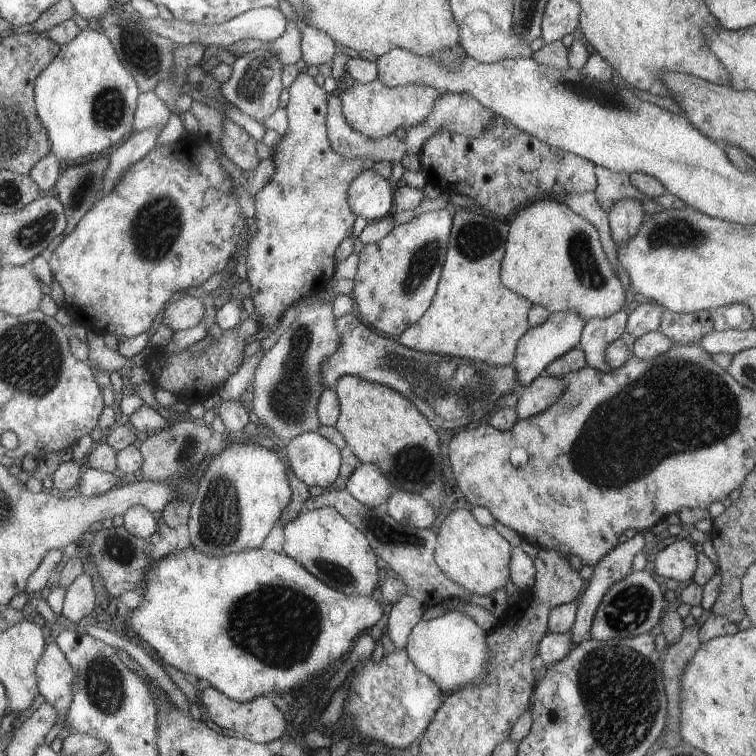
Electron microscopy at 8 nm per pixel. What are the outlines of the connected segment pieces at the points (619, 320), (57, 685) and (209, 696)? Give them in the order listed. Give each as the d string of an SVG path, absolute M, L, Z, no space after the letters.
M621 308L619 312L607 317L594 317L586 322L582 328L582 336L578 347L586 353L586 364L589 368L600 370L601 372L611 372L612 368L605 363L603 350L607 348L609 342L619 338L619 334L625 332L626 320L629 311Z
M49 640L47 648L43 648L42 658L35 664L35 676L39 694L51 708L55 708L57 714L57 722L45 734L44 744L51 744L55 737L70 731L65 724L65 712L70 707L71 696L74 695L75 670L62 649L53 640Z
M210 685L201 692L200 696L202 711L207 713L217 726L220 726L222 729L232 730L243 739L254 743L267 743L275 740L275 738L280 738L283 730L285 730L283 714L273 706L271 700L263 698L263 695L257 696L253 700L249 700L249 702L239 702L231 700L230 697L225 696Z

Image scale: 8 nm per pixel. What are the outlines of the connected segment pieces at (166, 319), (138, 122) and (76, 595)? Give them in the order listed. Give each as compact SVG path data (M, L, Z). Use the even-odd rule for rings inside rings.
M181 294L163 310L161 325L171 332L196 326L203 316L203 303L192 295Z
M153 91L139 94L138 108L135 108L133 130L139 132L139 130L143 130L147 126L151 128L155 124L162 128L171 114L172 112L165 108L165 104L155 96Z
M82 571L67 586L60 615L77 625L83 616L87 616L91 612L94 600L95 593L91 578L89 574Z

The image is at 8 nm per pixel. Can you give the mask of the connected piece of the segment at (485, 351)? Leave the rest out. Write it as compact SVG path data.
M463 209L455 211L445 264L438 280L439 296L435 296L435 304L427 308L423 320L416 320L403 336L399 335L399 344L417 352L485 362L491 366L512 362L518 340L530 327L527 315L532 304L502 283L501 262L507 233L505 222Z

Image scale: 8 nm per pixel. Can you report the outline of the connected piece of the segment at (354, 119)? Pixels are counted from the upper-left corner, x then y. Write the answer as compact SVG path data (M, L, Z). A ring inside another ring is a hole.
M377 79L368 83L354 82L353 86L339 87L337 91L345 122L349 128L367 138L383 138L393 134L397 128L407 131L411 126L417 126L427 118L441 94L441 90L421 84L403 84L389 88Z

